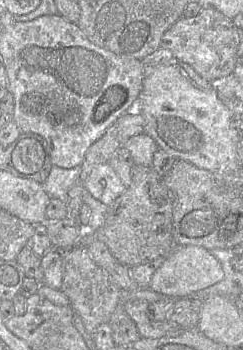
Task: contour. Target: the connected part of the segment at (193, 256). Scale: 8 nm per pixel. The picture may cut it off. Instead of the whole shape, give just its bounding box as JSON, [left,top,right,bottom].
[149,246,224,298]

